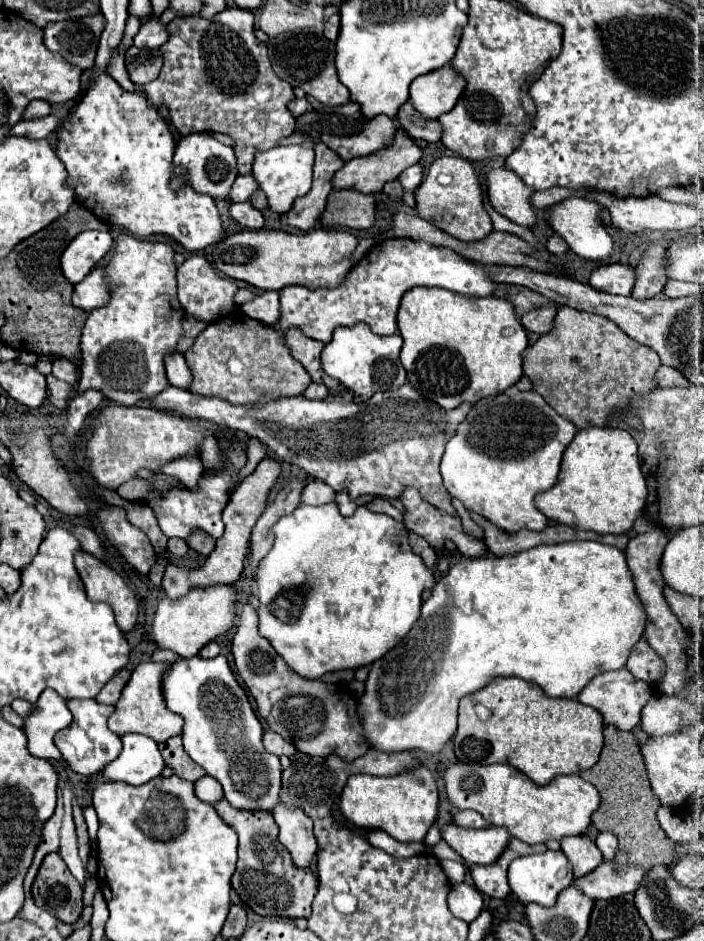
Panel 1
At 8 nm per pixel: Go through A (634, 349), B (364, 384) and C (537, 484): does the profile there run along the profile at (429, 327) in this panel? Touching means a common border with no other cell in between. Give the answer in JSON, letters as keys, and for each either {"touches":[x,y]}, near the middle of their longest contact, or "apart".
{"A":{"touches":[522,360]},"B":{"touches":[399,356]},"C":{"touches":[494,395]}}

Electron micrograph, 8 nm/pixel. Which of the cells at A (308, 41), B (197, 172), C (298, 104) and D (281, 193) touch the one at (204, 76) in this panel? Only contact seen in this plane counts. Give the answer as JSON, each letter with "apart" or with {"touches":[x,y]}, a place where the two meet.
{"A":{"touches":[274,70]},"B":{"touches":[235,161]},"C":{"touches":[288,108]},"D":{"touches":[256,152]}}

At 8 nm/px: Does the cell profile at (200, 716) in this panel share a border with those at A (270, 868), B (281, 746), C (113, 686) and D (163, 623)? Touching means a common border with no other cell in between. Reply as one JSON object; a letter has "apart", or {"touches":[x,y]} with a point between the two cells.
{"A":{"touches":[244,808]},"B":{"touches":[264,746]},"C":"apart","D":{"touches":[189,657]}}

